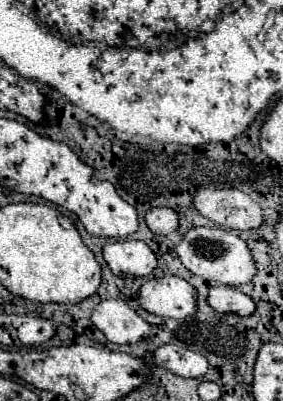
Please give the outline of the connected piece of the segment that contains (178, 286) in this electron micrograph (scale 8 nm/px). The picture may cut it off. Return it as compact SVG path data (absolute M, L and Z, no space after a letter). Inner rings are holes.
M175 275L151 279L139 289L139 303L149 313L173 319L185 319L195 313L195 287Z

